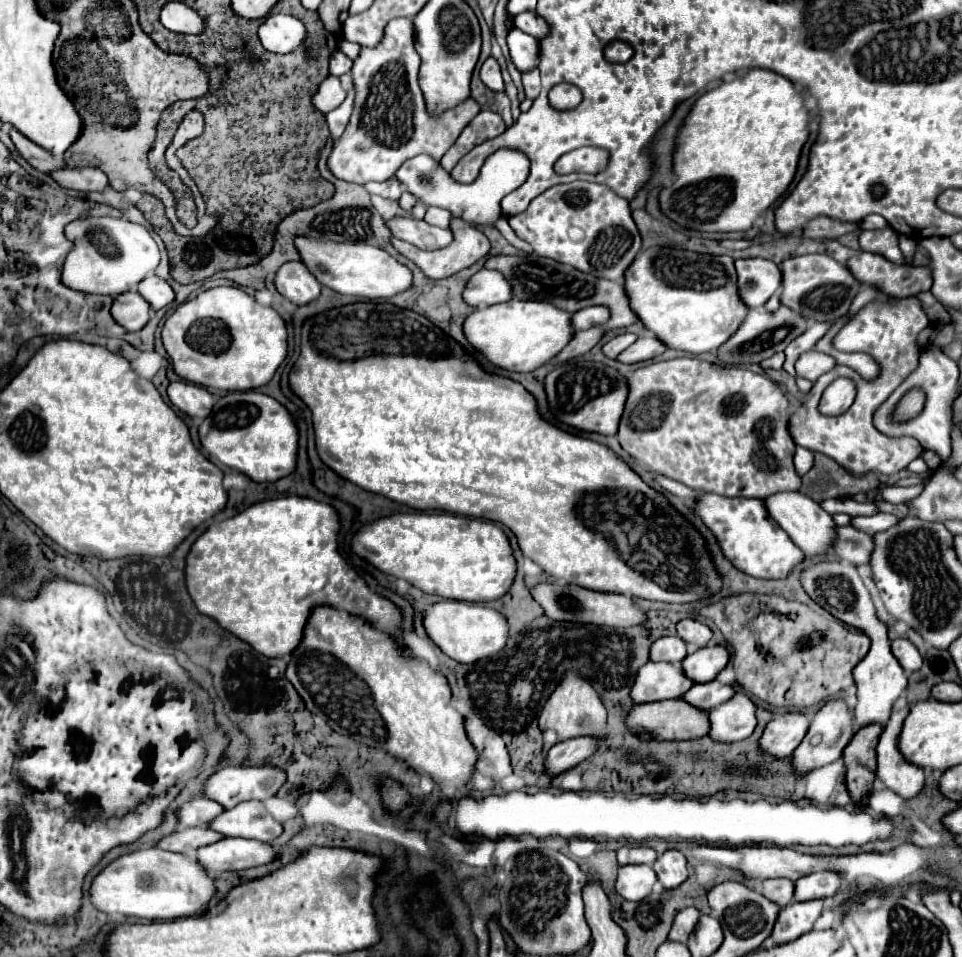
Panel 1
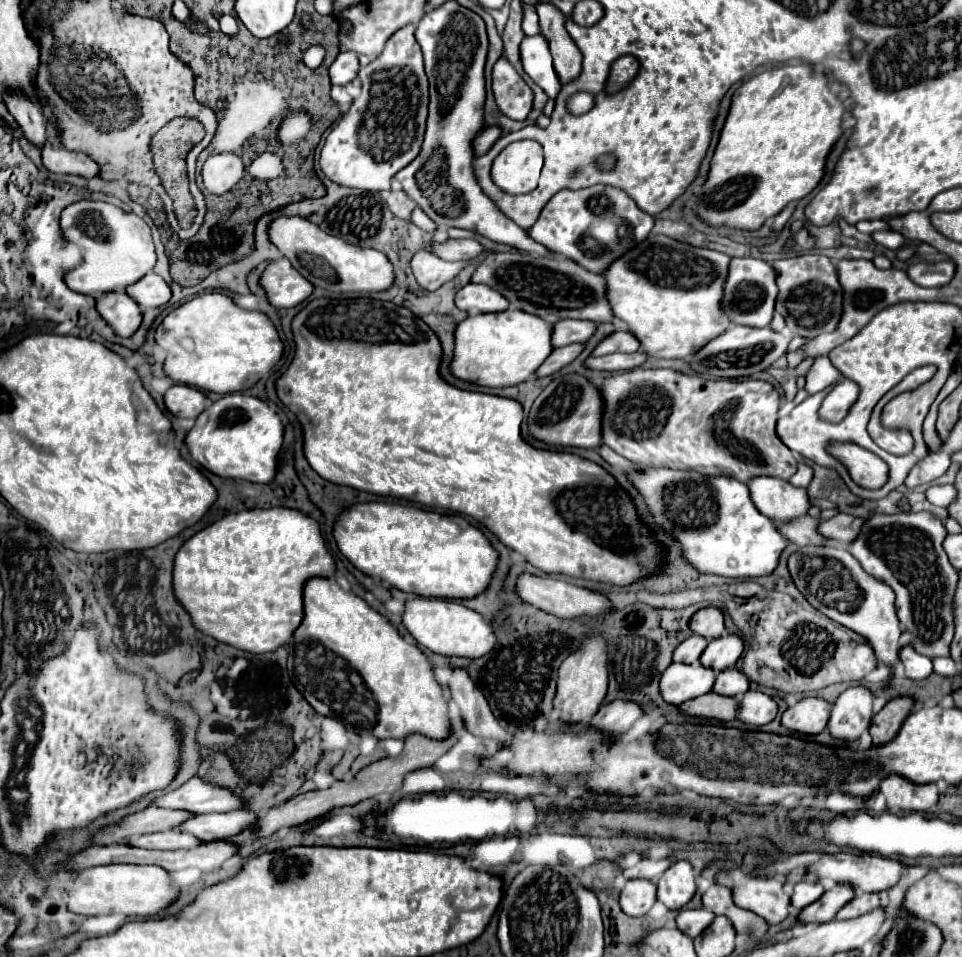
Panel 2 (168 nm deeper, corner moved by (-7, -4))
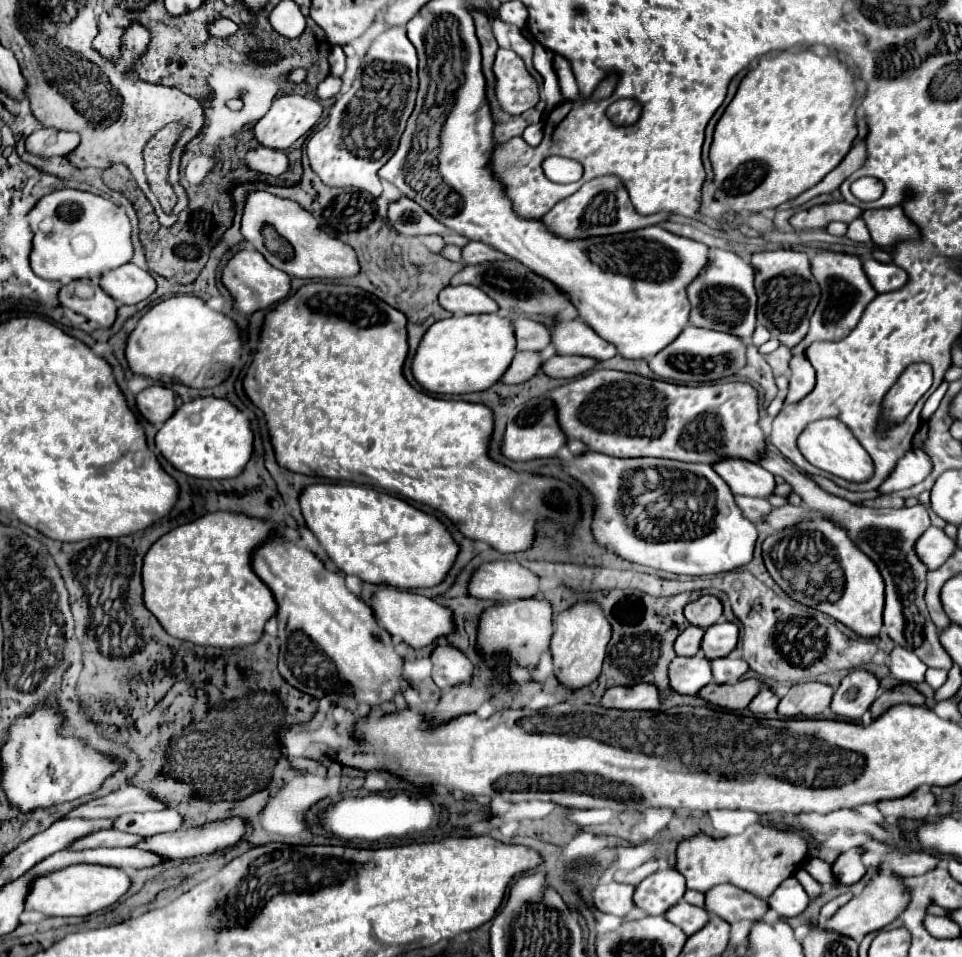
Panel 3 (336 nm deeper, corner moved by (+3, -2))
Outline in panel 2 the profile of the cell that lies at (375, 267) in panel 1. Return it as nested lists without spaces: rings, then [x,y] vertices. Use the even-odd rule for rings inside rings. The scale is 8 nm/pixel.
[[[281,216],[271,224],[269,230],[271,242],[281,250],[283,256],[291,260],[291,264],[313,284],[337,294],[351,292],[383,292],[389,290],[395,282],[395,268],[389,258],[373,248],[361,248],[355,244],[347,244],[335,236],[325,234],[319,226],[305,218],[287,218]]]

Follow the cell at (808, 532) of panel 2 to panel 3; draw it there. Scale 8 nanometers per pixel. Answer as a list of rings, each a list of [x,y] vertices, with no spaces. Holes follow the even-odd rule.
[[[733,494],[733,496],[735,496],[735,502],[737,502],[739,510],[743,512],[743,516],[745,516],[745,518],[749,518],[751,522],[755,522],[755,524],[759,524],[759,522],[761,522],[761,518],[771,510],[771,506],[769,506],[769,502],[767,502],[765,498],[737,496],[737,494]]]

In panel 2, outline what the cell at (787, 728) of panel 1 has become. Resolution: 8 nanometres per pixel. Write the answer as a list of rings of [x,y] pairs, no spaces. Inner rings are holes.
[[[803,698],[795,706],[783,712],[781,724],[789,732],[801,732],[807,736],[817,736],[825,730],[831,706],[821,698]]]

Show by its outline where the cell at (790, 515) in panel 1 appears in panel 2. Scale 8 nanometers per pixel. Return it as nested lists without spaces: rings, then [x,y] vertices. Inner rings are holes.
[[[753,478],[749,490],[757,510],[779,524],[801,518],[811,508],[805,488],[795,488],[779,478]]]

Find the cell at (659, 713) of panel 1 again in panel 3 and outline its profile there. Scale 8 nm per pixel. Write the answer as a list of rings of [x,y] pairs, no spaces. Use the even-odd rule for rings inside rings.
[[[749,678],[739,680],[735,684],[707,684],[699,690],[699,696],[705,698],[709,704],[727,708],[727,710],[743,710],[761,690],[761,680]]]

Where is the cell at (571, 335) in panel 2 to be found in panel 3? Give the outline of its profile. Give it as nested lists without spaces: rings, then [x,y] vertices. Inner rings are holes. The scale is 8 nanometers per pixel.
[[[519,318],[519,320],[513,320],[513,330],[517,336],[517,350],[541,352],[543,348],[549,346],[551,334],[541,322]]]

